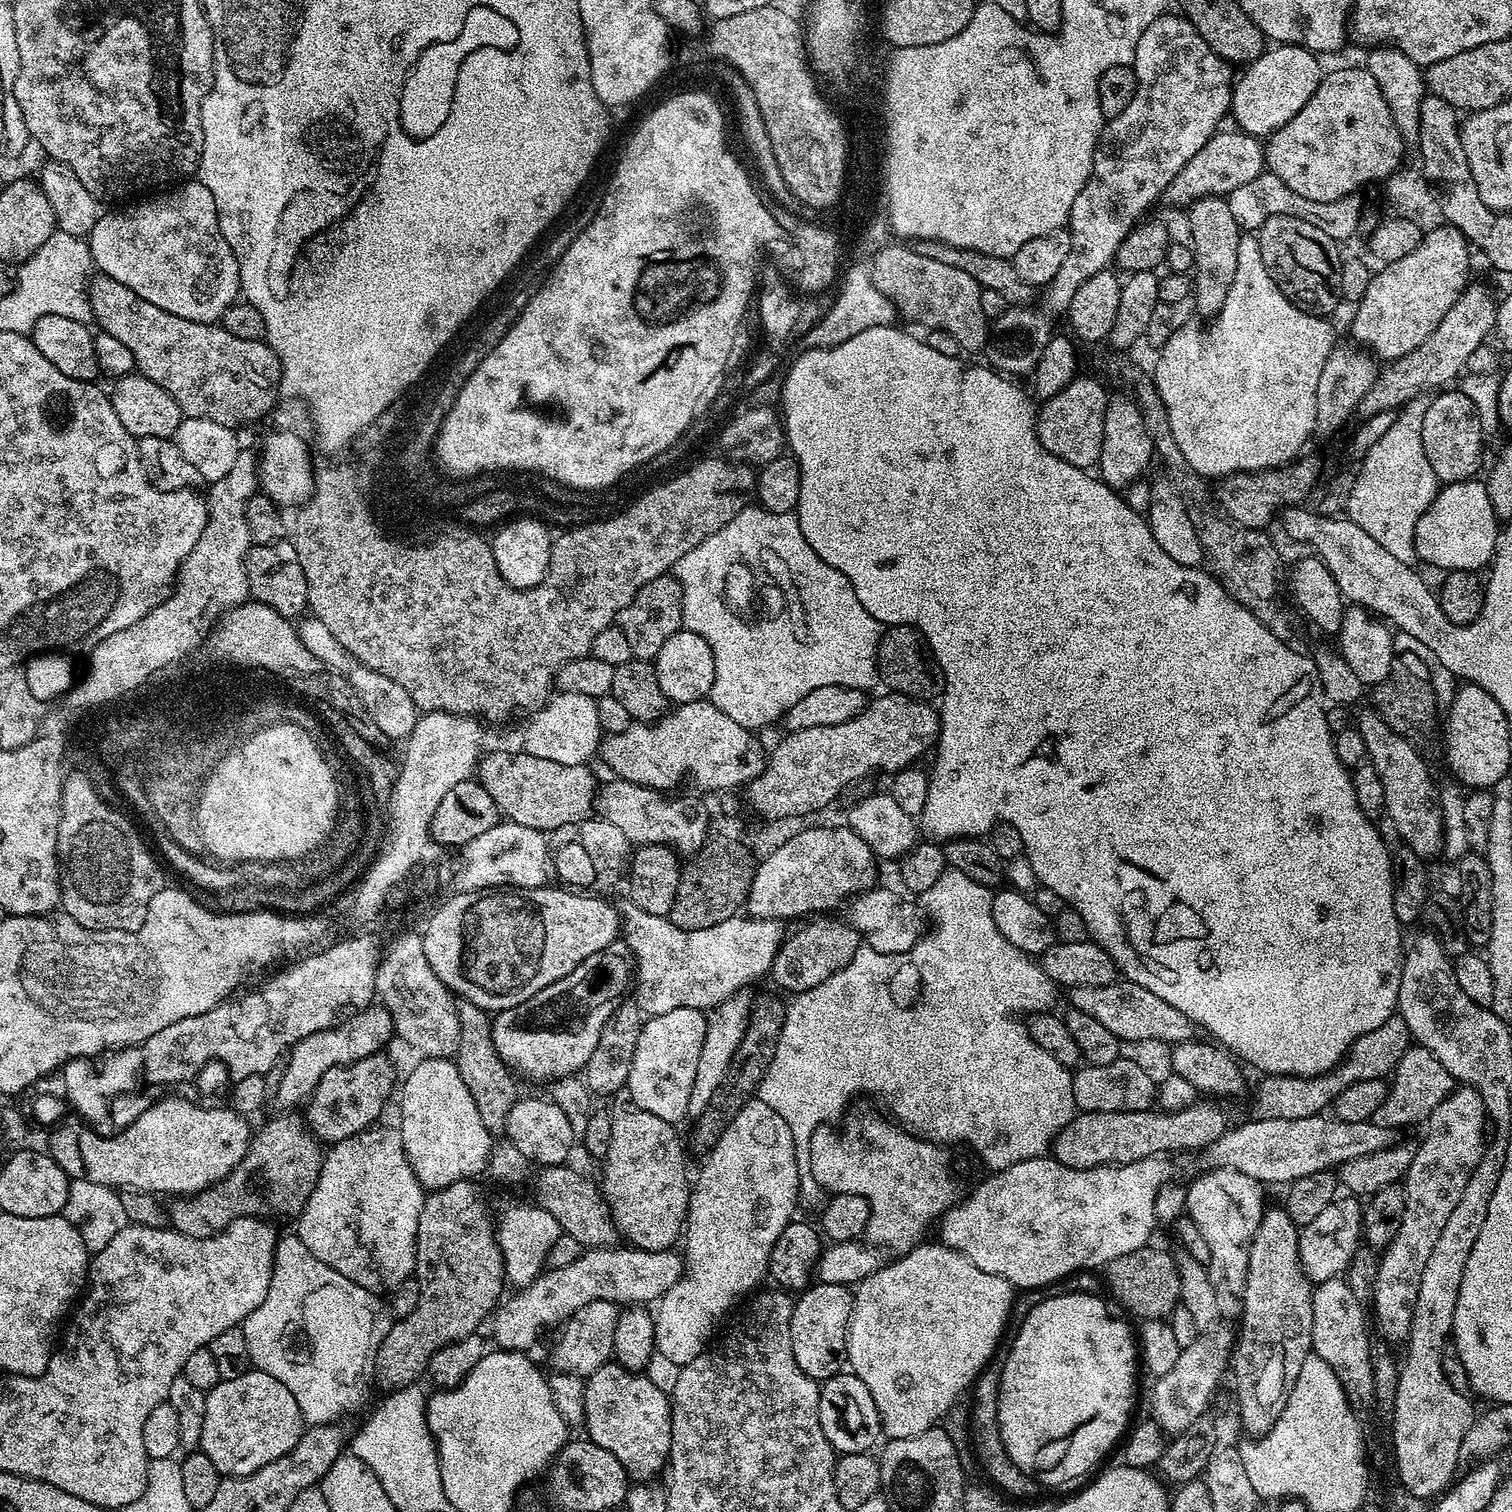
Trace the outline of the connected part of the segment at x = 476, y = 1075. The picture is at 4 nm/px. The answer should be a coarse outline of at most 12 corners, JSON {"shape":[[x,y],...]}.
{"shape":[[457,1003],[458,1074],[482,1126],[503,1133],[522,1096],[489,1013]]}

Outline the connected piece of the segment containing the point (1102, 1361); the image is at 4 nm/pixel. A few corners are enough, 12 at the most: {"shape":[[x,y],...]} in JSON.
{"shape":[[1045,1295],[999,1365],[1010,1462],[1084,1476],[1129,1431],[1138,1340]]}

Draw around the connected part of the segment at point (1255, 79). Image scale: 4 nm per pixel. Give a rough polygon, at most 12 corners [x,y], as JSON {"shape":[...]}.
{"shape":[[1265,47],[1235,77],[1235,127],[1267,138],[1318,90],[1317,53]]}

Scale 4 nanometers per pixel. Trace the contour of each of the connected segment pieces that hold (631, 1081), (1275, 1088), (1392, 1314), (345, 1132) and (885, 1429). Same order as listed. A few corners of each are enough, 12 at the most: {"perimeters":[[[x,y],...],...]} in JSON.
{"perimeters":[[[706,1015],[645,1019],[626,1085],[633,1104],[679,1125]],[[1393,1014],[1317,1076],[1263,1077],[1261,1117],[1319,1116],[1346,1086],[1384,1080],[1413,1046]],[[1482,1098],[1428,1116],[1402,1222],[1372,1280],[1384,1340],[1407,1341],[1426,1258],[1484,1153]],[[368,1056],[322,1074],[306,1104],[317,1140],[377,1121],[396,1084]],[[921,1242],[854,1288],[848,1359],[888,1440],[998,1351],[1007,1280]]]}

